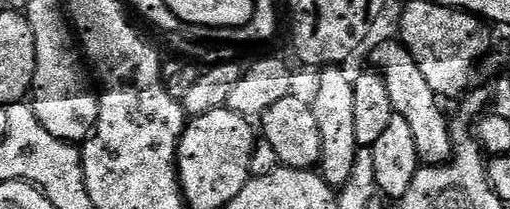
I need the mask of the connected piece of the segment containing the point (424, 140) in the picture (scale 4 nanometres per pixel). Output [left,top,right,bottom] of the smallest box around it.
[369,41,453,167]

